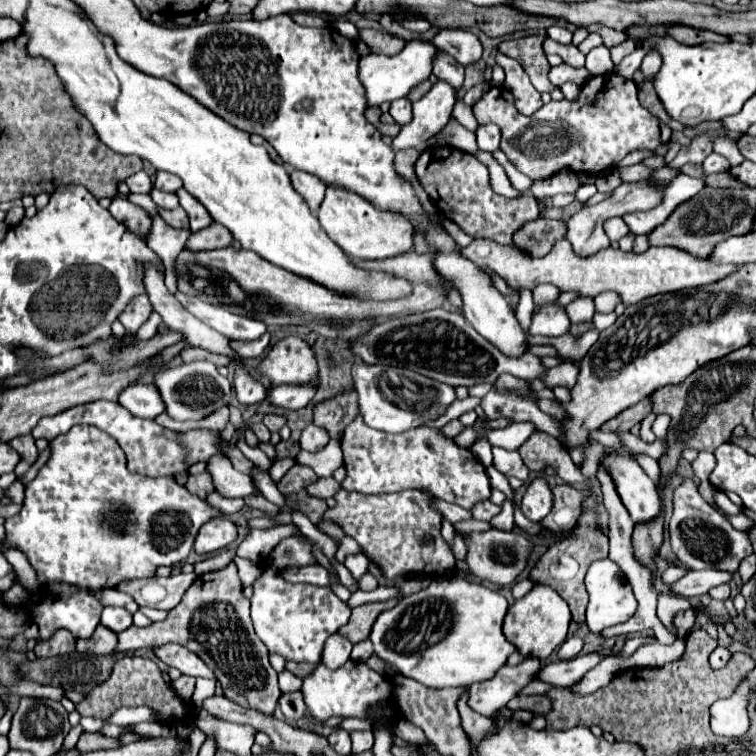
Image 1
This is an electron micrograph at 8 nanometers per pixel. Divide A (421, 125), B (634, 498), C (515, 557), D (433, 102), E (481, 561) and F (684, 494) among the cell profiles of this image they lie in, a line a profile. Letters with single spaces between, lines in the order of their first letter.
A D
B
C E
F

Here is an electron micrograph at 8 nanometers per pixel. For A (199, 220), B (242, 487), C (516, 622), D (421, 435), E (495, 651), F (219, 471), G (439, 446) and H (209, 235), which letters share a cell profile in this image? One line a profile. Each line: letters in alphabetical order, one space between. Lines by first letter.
A
B F
C
D G
E
H

